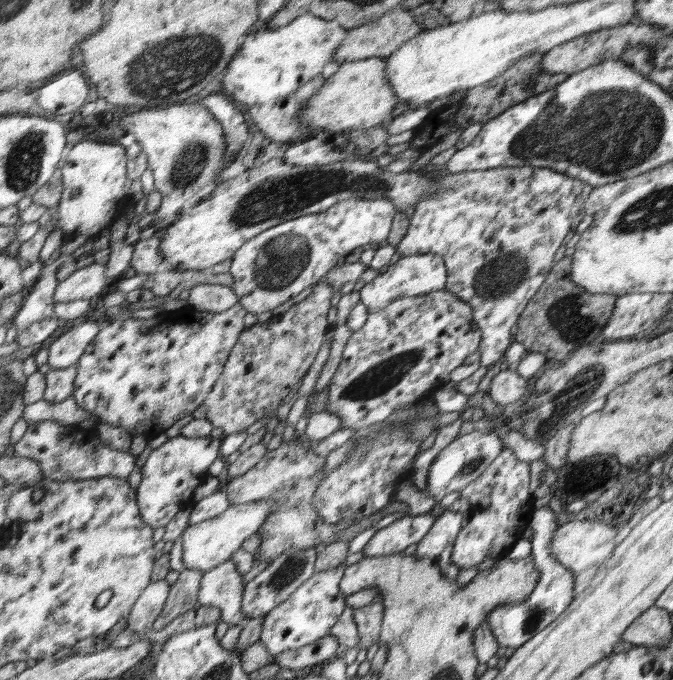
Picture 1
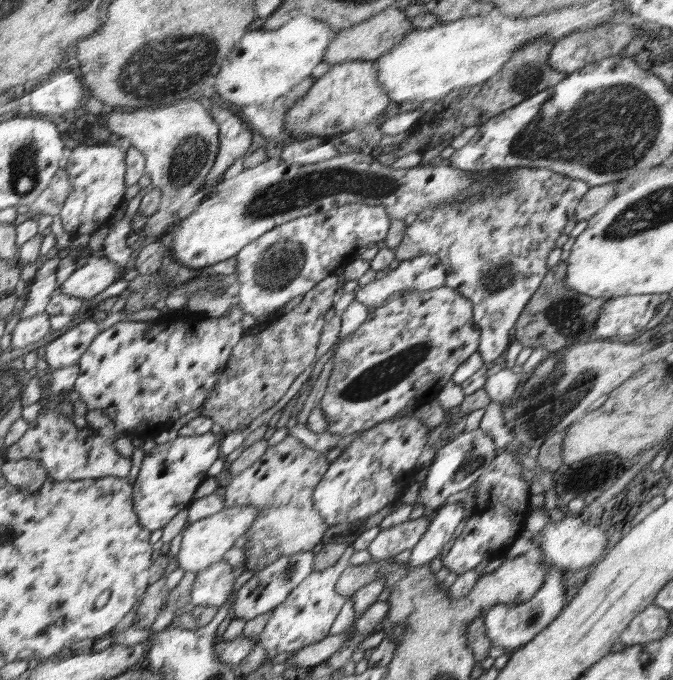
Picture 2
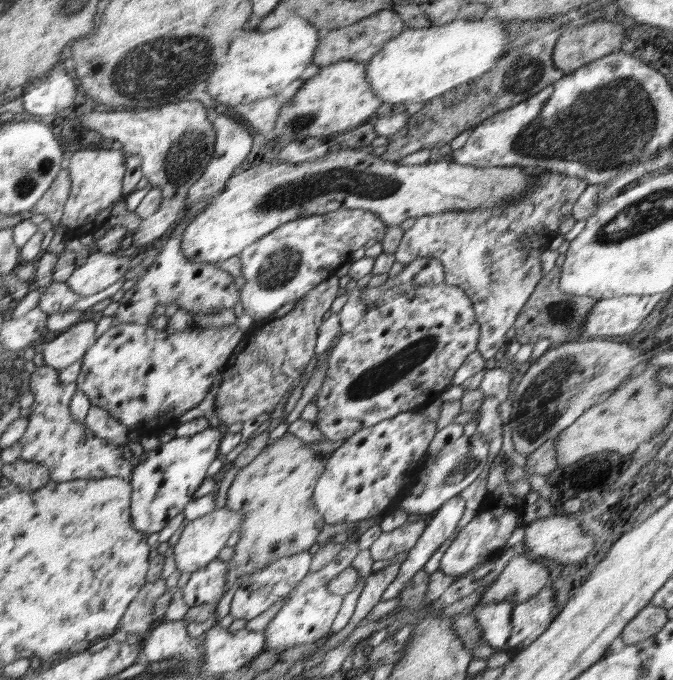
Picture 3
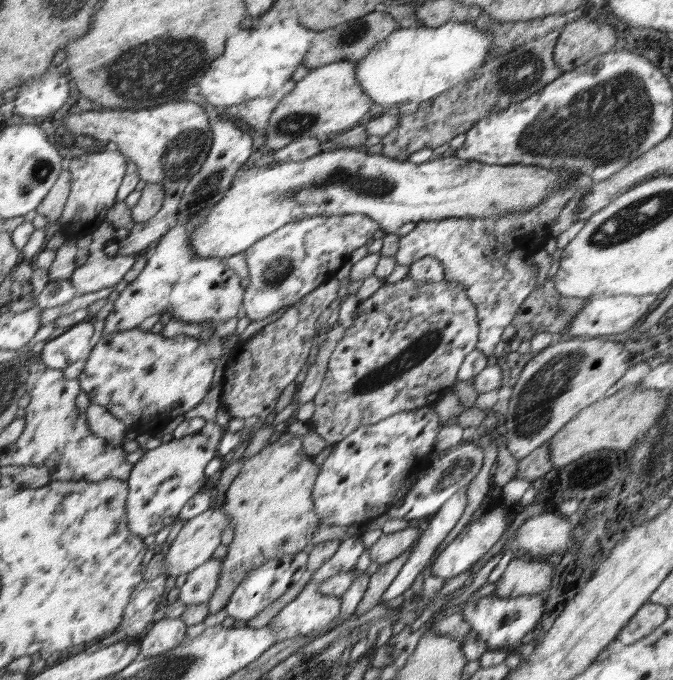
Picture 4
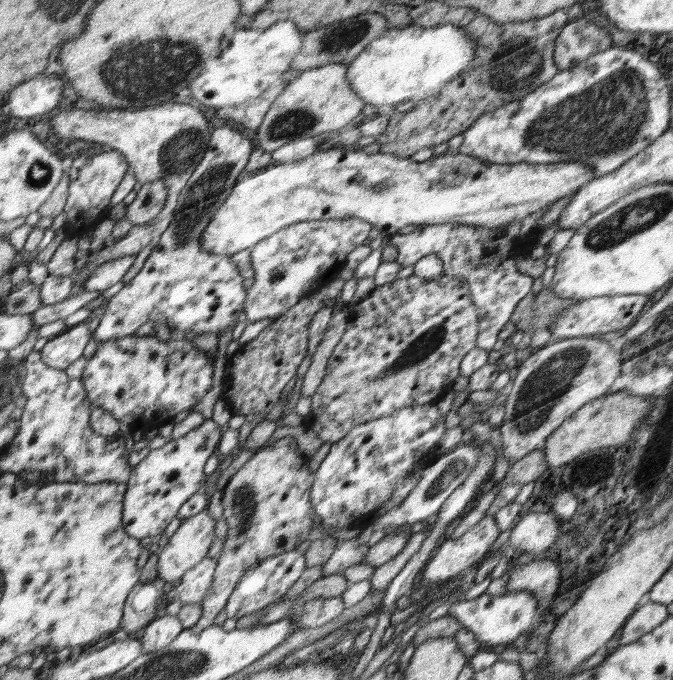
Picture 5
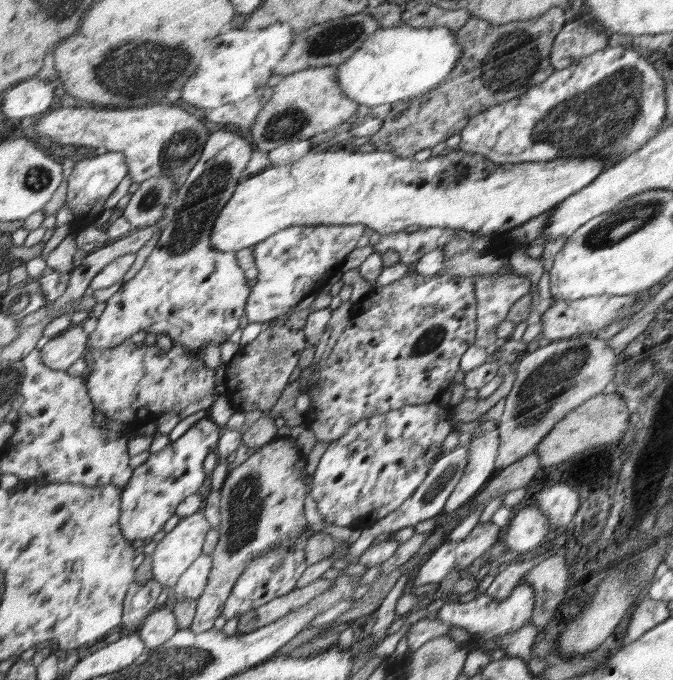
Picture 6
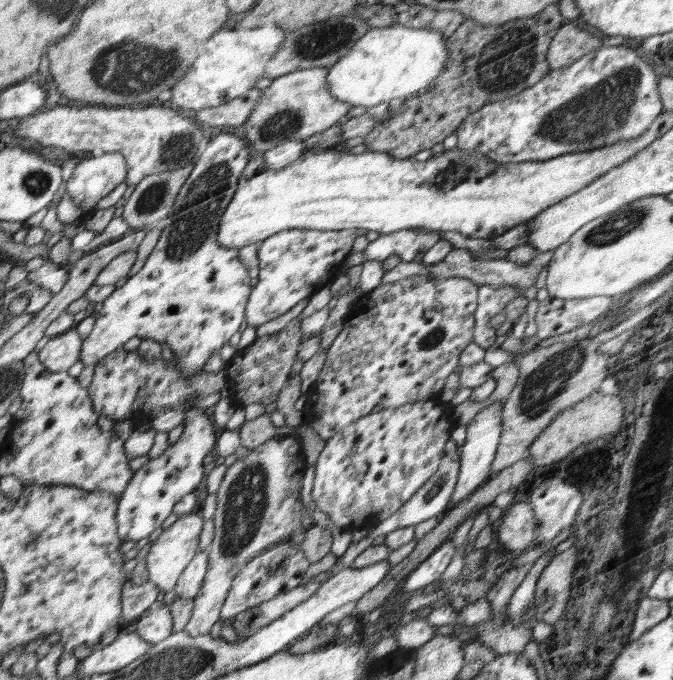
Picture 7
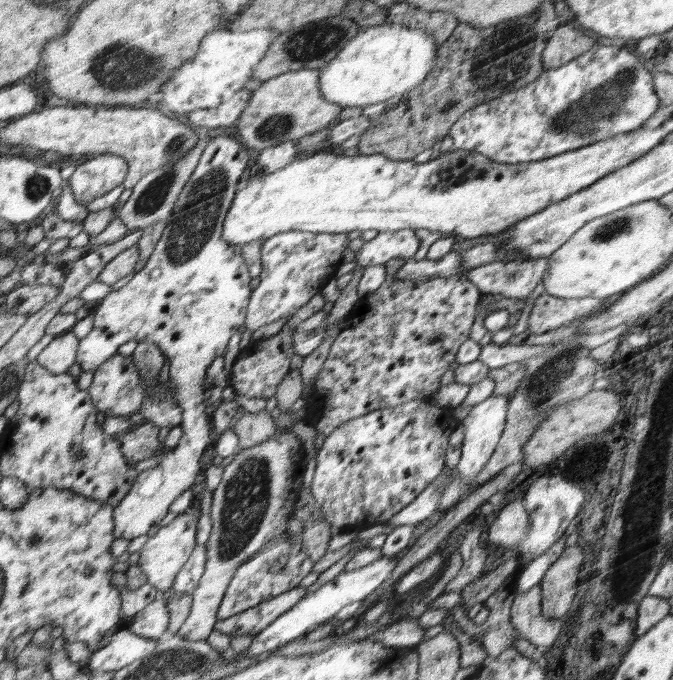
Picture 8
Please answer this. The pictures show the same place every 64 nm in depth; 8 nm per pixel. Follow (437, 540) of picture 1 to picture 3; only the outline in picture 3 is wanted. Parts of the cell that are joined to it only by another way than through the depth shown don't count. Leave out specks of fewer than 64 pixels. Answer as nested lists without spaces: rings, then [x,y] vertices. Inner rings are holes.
[[[460,495],[446,501],[436,512],[416,544],[407,550],[407,557],[402,563],[396,578],[382,595],[381,602],[387,602],[400,595],[419,570],[424,569],[424,564],[440,548],[440,545],[454,532],[454,528],[461,522],[460,518],[467,514],[464,499]]]

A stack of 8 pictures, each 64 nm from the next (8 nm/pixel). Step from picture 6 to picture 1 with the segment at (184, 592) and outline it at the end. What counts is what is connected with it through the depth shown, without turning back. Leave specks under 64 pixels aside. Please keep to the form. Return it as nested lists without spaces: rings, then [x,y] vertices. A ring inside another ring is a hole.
[[[230,558],[222,565],[204,572],[203,584],[199,594],[200,607],[212,606],[221,609],[224,622],[229,627],[246,626],[250,617],[242,615],[242,594],[246,584],[244,576],[236,570],[235,562]]]

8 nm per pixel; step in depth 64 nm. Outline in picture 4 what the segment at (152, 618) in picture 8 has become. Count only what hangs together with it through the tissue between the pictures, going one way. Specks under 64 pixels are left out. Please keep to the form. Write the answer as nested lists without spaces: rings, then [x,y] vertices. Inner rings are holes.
[[[163,618],[153,622],[152,628],[142,638],[139,658],[154,658],[170,653],[184,642],[186,629],[187,624],[180,618]]]

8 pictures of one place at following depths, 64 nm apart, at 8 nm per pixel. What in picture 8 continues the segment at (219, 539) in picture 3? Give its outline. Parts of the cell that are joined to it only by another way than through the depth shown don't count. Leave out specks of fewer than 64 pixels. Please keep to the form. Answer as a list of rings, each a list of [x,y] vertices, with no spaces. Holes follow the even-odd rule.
[[[182,513],[177,515],[170,524],[160,527],[140,549],[140,558],[137,565],[148,577],[148,584],[160,591],[167,591],[175,584],[175,580],[188,562],[191,554],[197,545],[197,532],[199,519],[194,516]]]

